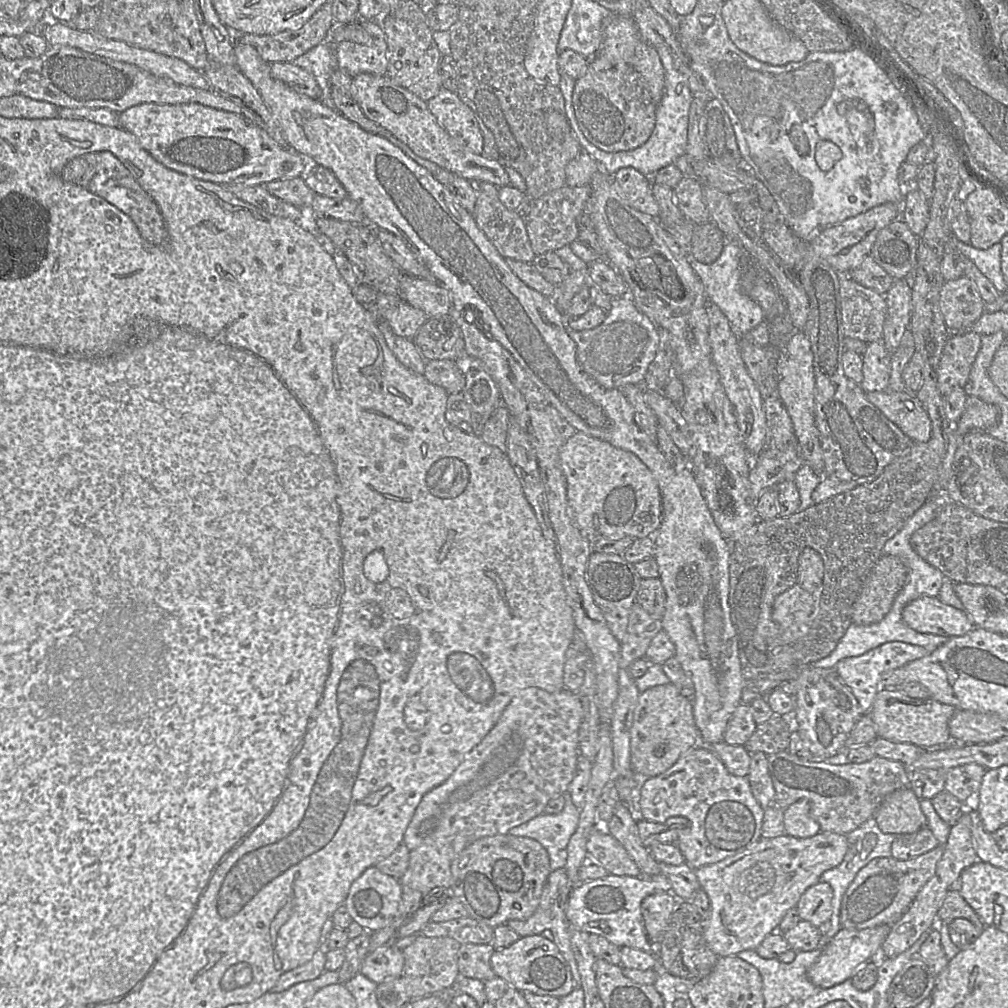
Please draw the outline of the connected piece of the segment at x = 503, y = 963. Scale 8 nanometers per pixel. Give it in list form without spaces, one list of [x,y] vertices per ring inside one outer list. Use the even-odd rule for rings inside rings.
[[[542,935],[521,937],[511,946],[495,950],[490,959],[497,977],[521,992],[562,998],[576,987],[569,964],[556,944]]]

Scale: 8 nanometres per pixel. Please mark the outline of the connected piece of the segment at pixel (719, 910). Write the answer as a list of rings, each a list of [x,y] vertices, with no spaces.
[[[820,831],[809,838],[781,835],[761,838],[752,847],[717,863],[695,870],[701,889],[709,897],[711,912],[704,920],[704,937],[710,949],[718,956],[735,956],[741,951],[755,950],[769,934],[777,931],[788,910],[795,908],[801,895],[820,881],[822,874],[838,866],[847,852],[846,835]]]

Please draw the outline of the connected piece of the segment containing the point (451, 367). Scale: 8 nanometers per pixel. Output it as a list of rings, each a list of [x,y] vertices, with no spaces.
[[[452,360],[427,361],[424,376],[431,384],[444,388],[449,395],[462,392],[465,386],[465,377],[456,361]]]

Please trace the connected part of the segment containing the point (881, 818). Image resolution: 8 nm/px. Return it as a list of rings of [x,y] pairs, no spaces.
[[[910,787],[897,789],[887,795],[874,817],[879,829],[888,834],[912,834],[927,826],[920,799]]]

